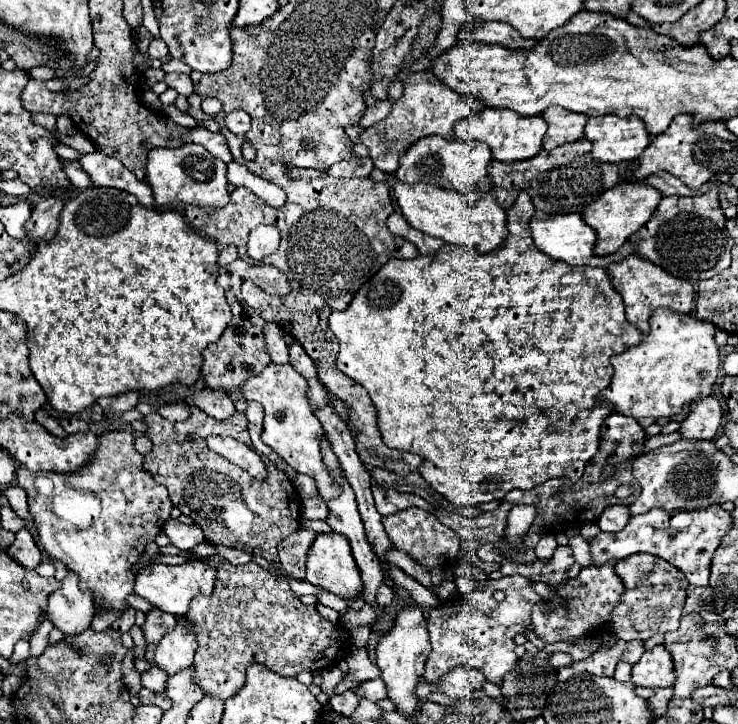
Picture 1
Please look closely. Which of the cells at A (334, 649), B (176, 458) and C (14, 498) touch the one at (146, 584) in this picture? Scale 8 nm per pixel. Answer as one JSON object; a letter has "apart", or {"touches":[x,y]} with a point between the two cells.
{"A":{"touches":[204,594]},"B":"apart","C":"apart"}

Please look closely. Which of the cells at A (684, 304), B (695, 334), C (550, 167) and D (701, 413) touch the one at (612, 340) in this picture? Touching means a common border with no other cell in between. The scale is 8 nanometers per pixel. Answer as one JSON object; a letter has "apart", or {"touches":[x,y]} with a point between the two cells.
{"A":{"touches":[624,308]},"B":{"touches":[613,374]},"C":{"touches":[527,194]},"D":"apart"}

